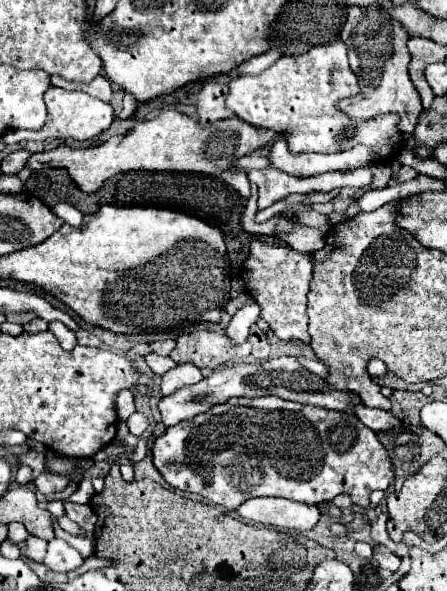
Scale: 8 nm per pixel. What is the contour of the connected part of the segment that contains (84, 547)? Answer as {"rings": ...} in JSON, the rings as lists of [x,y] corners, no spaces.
{"rings":[[[52,516],[52,524],[54,524],[54,534],[56,537],[66,540],[72,547],[76,548],[84,558],[94,553],[94,542],[84,536],[72,536],[60,528],[58,520]]]}

